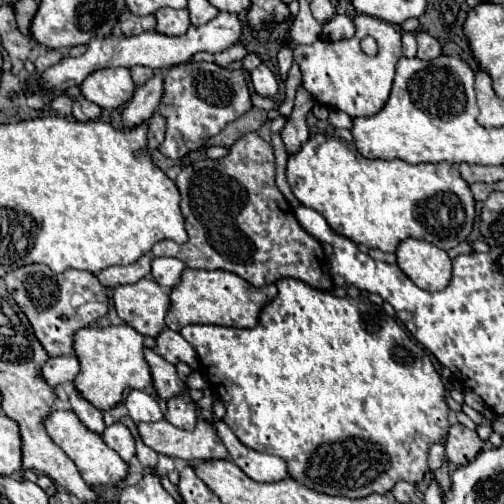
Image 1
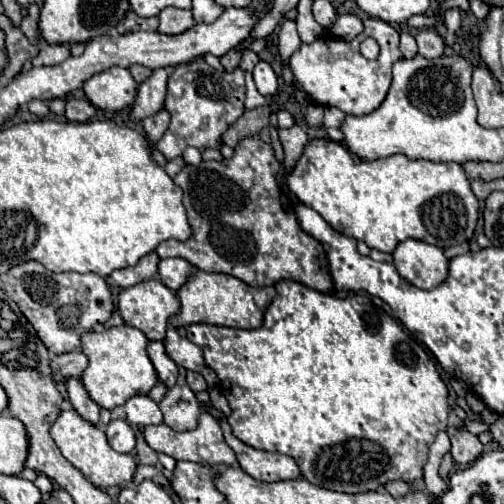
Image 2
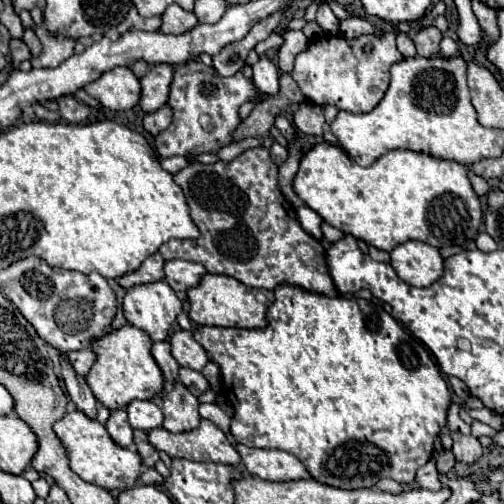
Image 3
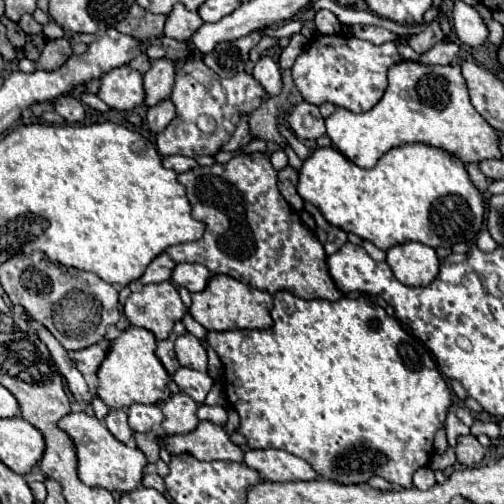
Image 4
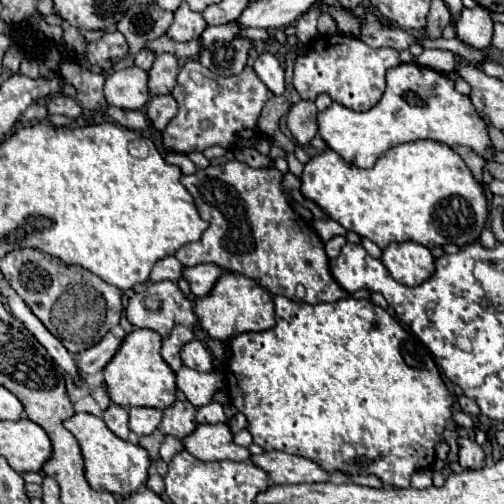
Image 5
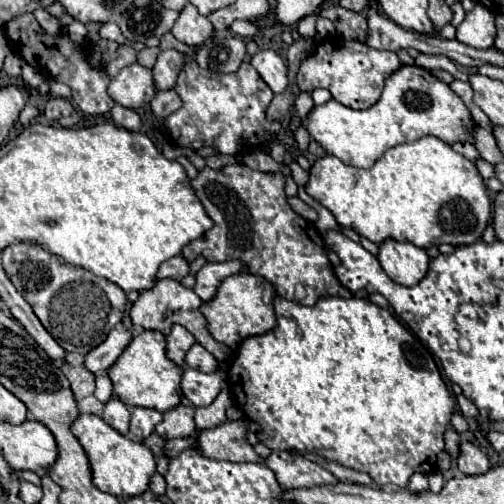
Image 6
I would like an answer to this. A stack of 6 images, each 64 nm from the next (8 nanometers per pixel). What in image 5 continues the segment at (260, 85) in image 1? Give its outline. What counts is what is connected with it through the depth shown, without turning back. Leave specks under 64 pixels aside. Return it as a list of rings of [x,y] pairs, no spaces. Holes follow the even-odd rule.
[[[260,54],[254,62],[254,72],[272,94],[284,94],[284,70],[272,54]]]

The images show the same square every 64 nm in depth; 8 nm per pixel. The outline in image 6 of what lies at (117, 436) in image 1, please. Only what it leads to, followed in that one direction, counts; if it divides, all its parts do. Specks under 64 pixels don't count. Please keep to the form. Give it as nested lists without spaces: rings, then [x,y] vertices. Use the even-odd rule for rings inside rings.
[[[112,396],[102,412],[102,420],[112,426],[120,434],[128,434],[128,422],[130,422],[130,410],[126,404],[122,404],[116,396]]]

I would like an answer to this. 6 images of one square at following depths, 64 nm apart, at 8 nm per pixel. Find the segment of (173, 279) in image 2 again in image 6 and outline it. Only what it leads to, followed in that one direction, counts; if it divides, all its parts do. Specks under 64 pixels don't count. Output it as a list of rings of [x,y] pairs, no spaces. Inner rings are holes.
[[[206,262],[198,274],[196,274],[196,282],[194,282],[194,292],[204,300],[208,302],[214,294],[216,294],[216,288],[218,284],[226,278],[226,276],[232,276],[232,274],[238,274],[242,272],[242,262],[218,262],[218,264],[210,264]]]

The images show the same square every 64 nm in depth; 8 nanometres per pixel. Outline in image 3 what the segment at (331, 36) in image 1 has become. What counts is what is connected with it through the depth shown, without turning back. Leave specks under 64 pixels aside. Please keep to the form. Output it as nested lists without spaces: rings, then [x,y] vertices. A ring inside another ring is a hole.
[[[348,16],[344,20],[340,20],[340,34],[344,38],[356,38],[356,36],[362,36],[362,34],[372,34],[376,32],[376,28],[364,20],[364,18],[354,18],[354,16]]]

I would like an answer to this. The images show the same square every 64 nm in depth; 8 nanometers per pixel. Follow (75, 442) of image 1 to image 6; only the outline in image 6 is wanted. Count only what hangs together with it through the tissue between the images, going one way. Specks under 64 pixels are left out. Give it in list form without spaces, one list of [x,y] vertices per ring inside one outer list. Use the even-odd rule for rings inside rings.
[[[80,414],[72,422],[72,434],[80,440],[92,470],[92,482],[98,490],[114,494],[114,496],[138,496],[148,490],[150,478],[156,472],[156,462],[152,452],[142,442],[132,442],[126,436],[118,434],[114,428],[110,428],[100,416],[94,414]]]

